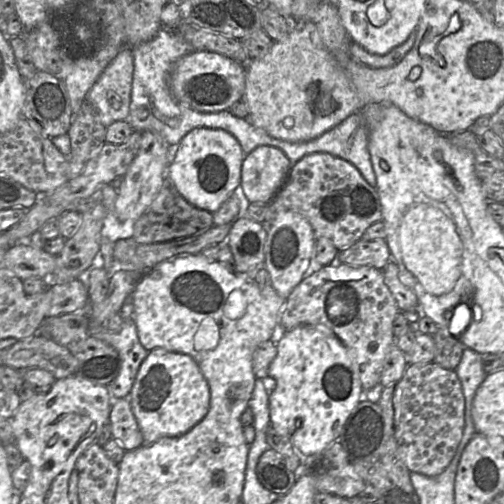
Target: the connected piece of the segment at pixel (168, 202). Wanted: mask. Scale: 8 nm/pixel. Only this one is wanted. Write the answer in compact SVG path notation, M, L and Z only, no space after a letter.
M165 178L162 187L143 215L133 223L133 239L140 244L164 243L201 234L214 226L213 214L187 202L171 179Z

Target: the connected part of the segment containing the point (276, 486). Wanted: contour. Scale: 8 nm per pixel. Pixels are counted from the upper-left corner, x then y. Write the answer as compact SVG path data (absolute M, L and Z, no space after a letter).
M272 448L260 456L256 475L263 487L280 496L288 493L298 478L287 467L284 458Z

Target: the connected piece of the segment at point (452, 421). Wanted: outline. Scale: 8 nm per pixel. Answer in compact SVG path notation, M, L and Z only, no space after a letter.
M435 362L408 364L403 377L395 384L393 407L394 435L399 454L409 471L428 477L441 474L453 459L465 427L465 398L456 372Z

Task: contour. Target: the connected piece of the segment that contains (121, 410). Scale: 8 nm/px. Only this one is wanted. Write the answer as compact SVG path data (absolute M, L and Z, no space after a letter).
M128 398L118 399L110 410L112 438L117 440L126 451L144 444L142 432L133 414Z

